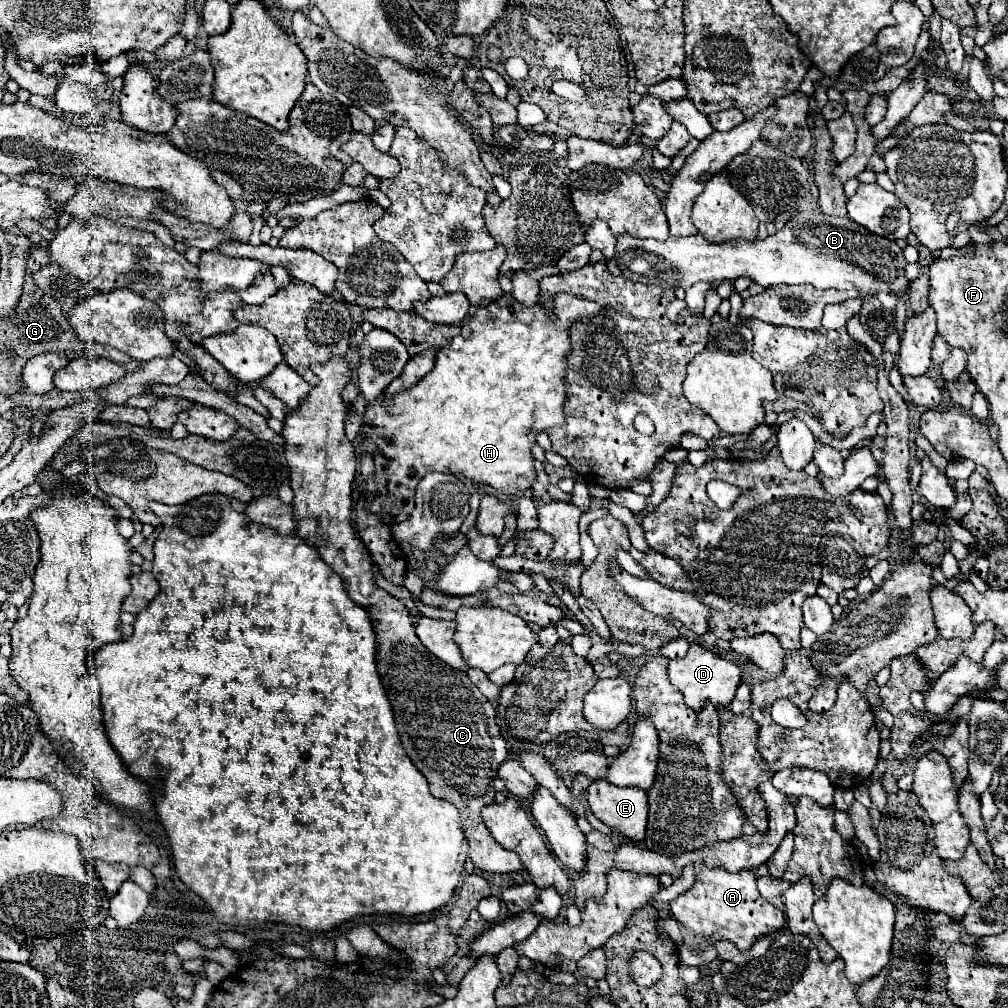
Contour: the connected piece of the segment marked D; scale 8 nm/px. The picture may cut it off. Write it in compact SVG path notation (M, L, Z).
M690 645L690 651L684 659L668 663L668 679L684 695L684 703L698 713L706 703L712 703L716 707L730 705L736 687L740 685L740 669L736 663L722 659L716 653L702 649L700 645Z

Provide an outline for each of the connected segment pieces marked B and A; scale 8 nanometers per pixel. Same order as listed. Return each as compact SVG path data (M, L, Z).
M802 211L802 219L790 219L780 231L774 235L746 243L746 241L726 241L722 245L714 245L706 241L700 233L690 237L668 237L666 241L656 239L634 239L630 235L618 237L616 243L616 263L608 263L610 273L622 275L636 283L646 285L662 285L662 287L682 287L688 289L698 281L708 283L720 283L720 281L734 281L738 277L750 277L754 283L762 287L770 285L798 285L798 283L810 283L818 289L856 289L860 295L874 295L880 299L880 303L886 309L894 309L898 297L904 297L908 293L908 279L904 277L904 265L906 259L902 255L902 249L894 241L886 241L886 237L878 237L870 233L868 229L862 229L862 225L850 221L850 217L830 217L820 211Z
M696 865L694 873L696 873L694 885L670 903L672 917L694 935L712 941L726 939L736 947L744 949L750 947L758 937L784 929L786 925L784 913L758 893L756 889L758 877L754 875L754 871L726 873L722 869L706 869L704 865Z

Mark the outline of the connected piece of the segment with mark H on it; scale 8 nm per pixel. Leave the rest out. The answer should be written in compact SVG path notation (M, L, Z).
M508 293L508 295L502 295L498 301L490 303L488 307L480 307L462 327L462 333L456 335L452 339L452 343L448 343L446 347L442 347L438 353L436 353L436 363L434 363L434 369L422 377L422 381L418 381L416 385L396 393L392 397L390 403L386 403L384 399L378 399L374 403L368 403L366 405L366 411L364 411L364 423L360 427L360 433L362 433L362 441L360 441L360 453L368 451L372 457L374 457L374 477L362 477L358 475L354 479L354 487L358 489L360 497L364 497L364 507L374 513L382 523L386 525L392 525L392 523L402 523L406 521L406 517L412 513L414 509L414 491L416 491L416 485L420 483L420 479L430 473L430 471L438 471L438 473L452 473L452 475L464 475L468 481L476 481L480 485L490 485L494 487L498 493L504 493L504 495L516 495L516 493L522 493L526 489L532 487L532 483L536 481L536 473L534 473L534 465L532 465L532 451L530 447L536 443L536 435L548 427L554 427L554 425L564 425L566 423L566 417L562 413L562 405L566 401L566 385L564 385L564 371L566 371L566 357L570 353L570 337L568 337L568 329L574 321L586 317L586 315L598 315L602 313L602 307L598 303L592 303L592 301L586 301L586 299L578 299L574 295L568 295L568 293L560 293L556 295L554 299L556 303L556 309L554 309L554 317L548 317L548 313L544 311L542 305L534 305L530 309L526 309L524 305L518 305L518 301L514 301L514 297Z

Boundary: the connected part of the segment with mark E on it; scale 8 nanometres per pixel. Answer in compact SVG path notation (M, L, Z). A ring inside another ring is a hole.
M592 781L588 787L588 803L592 813L606 823L612 831L622 833L628 841L642 841L646 835L646 823L648 823L648 793L640 787L616 787L602 781Z

